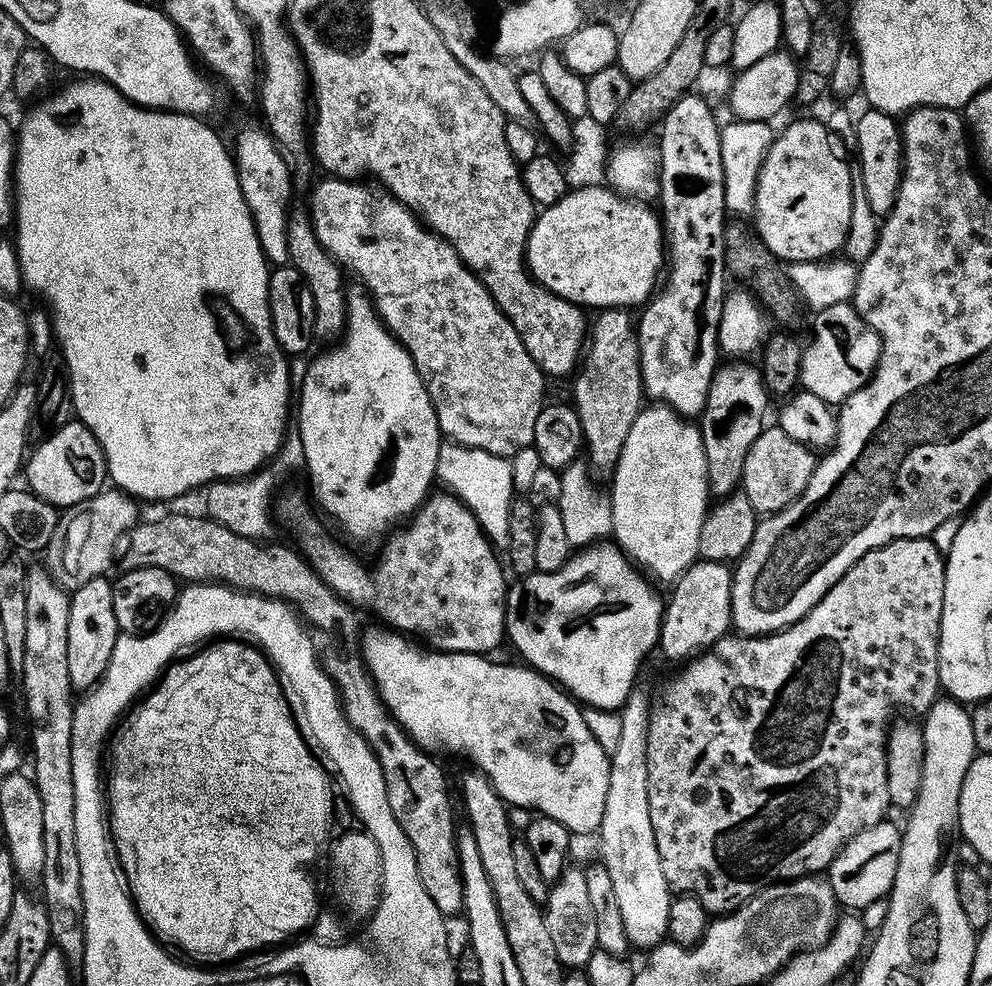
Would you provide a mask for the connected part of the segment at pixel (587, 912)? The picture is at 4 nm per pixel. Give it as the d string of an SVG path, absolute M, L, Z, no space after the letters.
M583 867L565 868L563 874L549 887L548 902L543 913L546 930L550 930L550 939L554 942L554 954L558 954L558 962L568 970L583 969L589 958L598 951L598 926L594 909L590 906Z

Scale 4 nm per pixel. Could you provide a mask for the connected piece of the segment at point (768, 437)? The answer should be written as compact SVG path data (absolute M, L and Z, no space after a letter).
M779 426L765 427L764 431L758 434L754 446L750 446L750 454L746 454L746 466L740 475L744 497L758 514L781 512L786 506L800 499L817 463L817 453L807 444L796 442Z

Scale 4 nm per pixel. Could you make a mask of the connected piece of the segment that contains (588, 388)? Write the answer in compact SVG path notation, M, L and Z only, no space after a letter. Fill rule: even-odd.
M603 309L595 316L590 324L585 354L572 380L572 404L581 420L586 456L588 454L591 467L601 468L608 474L615 469L626 434L630 434L630 426L634 426L634 419L642 411L644 391L640 343L633 317L631 320L625 309Z

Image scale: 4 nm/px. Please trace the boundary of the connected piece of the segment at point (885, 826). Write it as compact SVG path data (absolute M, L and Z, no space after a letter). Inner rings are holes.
M885 818L879 824L863 828L857 836L851 836L839 854L832 859L826 869L826 879L834 890L837 901L845 909L861 910L872 902L887 897L892 891L894 874L898 874L898 854L900 853L901 829Z

